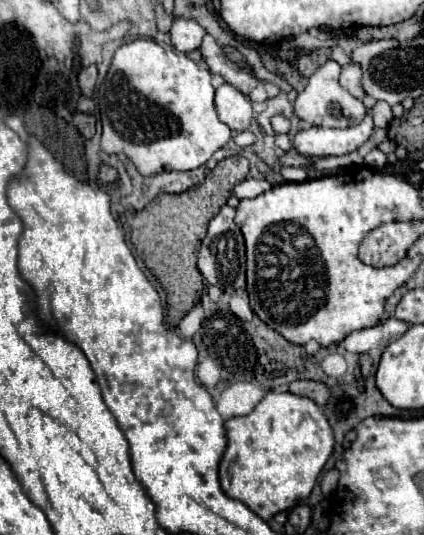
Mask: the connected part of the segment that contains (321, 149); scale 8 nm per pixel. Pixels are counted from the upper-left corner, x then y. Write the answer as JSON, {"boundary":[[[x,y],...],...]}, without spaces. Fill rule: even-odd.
{"boundary":[[[371,114],[363,118],[357,126],[349,128],[307,128],[299,130],[293,138],[293,146],[299,154],[311,158],[325,158],[325,156],[343,156],[355,152],[371,134],[373,134],[373,120]]]}

